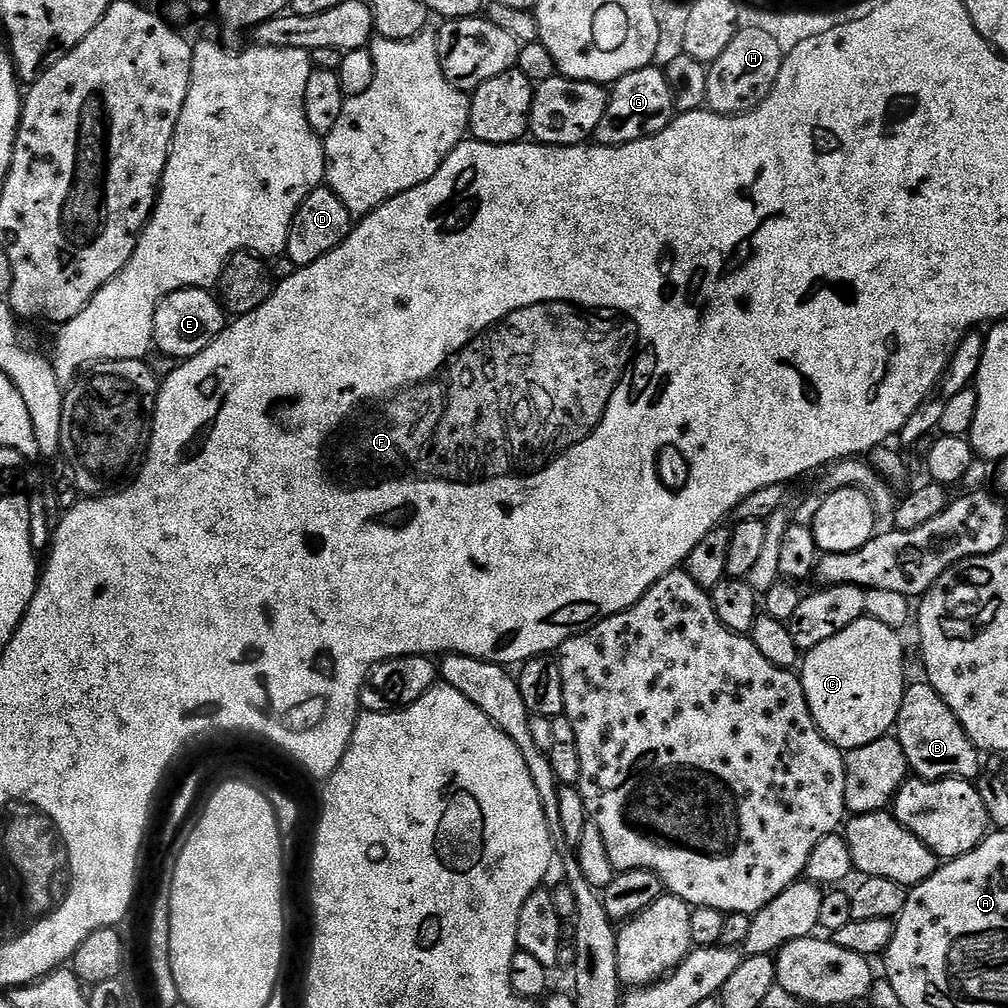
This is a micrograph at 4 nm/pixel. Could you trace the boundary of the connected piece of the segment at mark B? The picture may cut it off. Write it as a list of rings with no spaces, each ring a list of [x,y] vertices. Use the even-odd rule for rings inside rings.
[[[909,683],[904,690],[902,706],[894,729],[896,741],[906,750],[908,767],[922,780],[971,780],[981,775],[982,753],[968,737],[962,722],[954,718],[954,710],[928,683]]]

